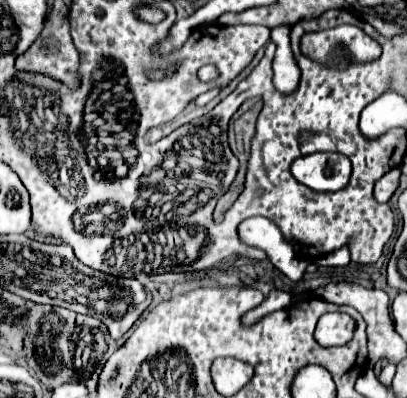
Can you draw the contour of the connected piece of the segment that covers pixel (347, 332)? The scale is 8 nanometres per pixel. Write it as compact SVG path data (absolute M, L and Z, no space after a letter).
M327 312L317 322L315 340L321 346L341 346L352 339L354 330L355 322L351 316L341 312Z

